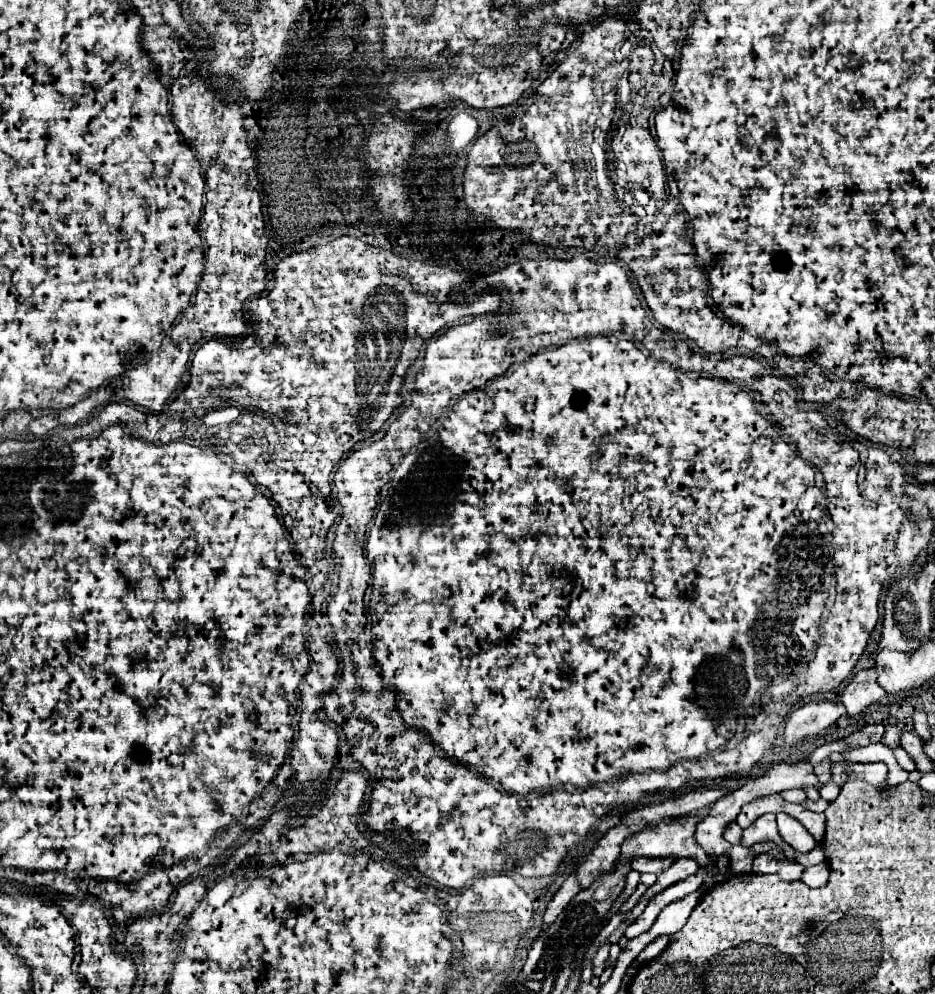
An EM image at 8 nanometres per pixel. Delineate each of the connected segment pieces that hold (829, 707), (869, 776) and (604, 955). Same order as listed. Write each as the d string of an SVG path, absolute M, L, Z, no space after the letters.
M808 702L796 708L784 728L784 742L796 746L812 736L820 736L844 714L842 702Z
M876 762L876 764L854 764L850 770L850 780L852 778L864 778L868 784L876 786L876 784L882 784L886 782L886 776L888 776L888 766L882 764L882 762Z
M606 942L606 944L602 944L600 948L598 948L598 952L596 952L596 956L594 956L594 976L600 976L602 972L604 972L604 964L606 964L606 960L608 960L608 952L610 952L610 942Z

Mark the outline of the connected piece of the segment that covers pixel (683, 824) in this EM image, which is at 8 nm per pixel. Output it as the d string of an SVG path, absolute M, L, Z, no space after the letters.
M688 816L686 820L680 818L678 822L672 822L672 824L660 824L658 828L648 828L648 830L642 830L638 832L636 836L632 836L630 840L626 840L622 844L622 854L620 854L620 860L616 864L616 868L626 868L632 864L634 858L692 858L696 860L702 868L708 868L708 866L714 866L716 860L706 856L706 852L696 844L694 840L694 828L698 824L698 816Z

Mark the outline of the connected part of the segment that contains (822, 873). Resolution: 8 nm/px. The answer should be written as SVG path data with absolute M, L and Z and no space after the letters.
M818 864L818 866L812 866L812 868L806 868L804 870L802 882L808 888L820 888L820 886L824 886L828 882L828 876L830 876L828 864Z

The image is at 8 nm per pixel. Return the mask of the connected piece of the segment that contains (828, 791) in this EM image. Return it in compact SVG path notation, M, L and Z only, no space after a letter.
M830 780L828 784L820 784L820 786L818 786L818 792L820 792L820 796L822 796L824 800L832 802L832 800L836 800L840 788L842 788L842 786L838 786L838 784L834 784L834 782Z

